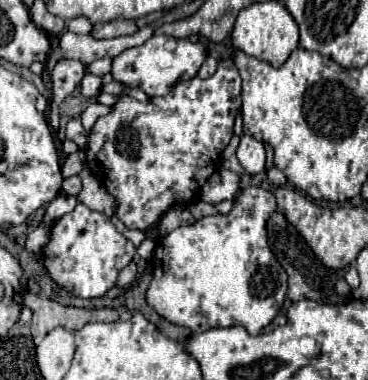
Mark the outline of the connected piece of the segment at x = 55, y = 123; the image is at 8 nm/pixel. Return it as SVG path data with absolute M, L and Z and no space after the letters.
M61 59L55 65L51 73L52 101L48 111L49 123L55 131L58 131L60 126L59 105L71 91L75 91L83 75L85 75L85 65L81 61Z

